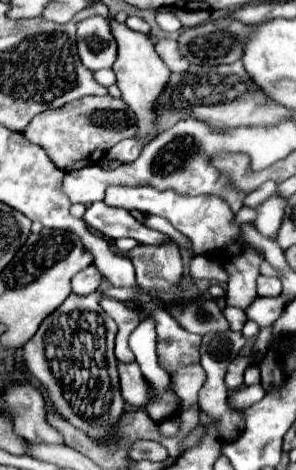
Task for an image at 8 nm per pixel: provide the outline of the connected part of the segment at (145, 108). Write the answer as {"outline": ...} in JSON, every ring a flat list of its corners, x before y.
{"outline":[[111,20,111,30,113,30,117,46,119,46,119,58,117,58,115,66,113,66,113,70,117,74,117,86,119,86,121,94,123,94,123,100,131,106,131,110,137,116,137,126,139,126,137,138,141,138,141,140,143,138,155,138,159,134,155,108,157,108,159,96,163,94,163,90,167,86,171,70,159,58,159,54,153,48,153,42,151,42,151,38,147,34,135,32,135,30,131,30,125,24,119,24,115,20]]}

